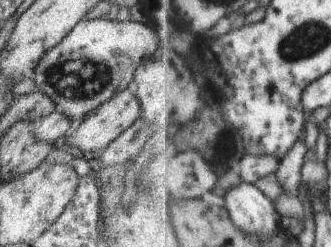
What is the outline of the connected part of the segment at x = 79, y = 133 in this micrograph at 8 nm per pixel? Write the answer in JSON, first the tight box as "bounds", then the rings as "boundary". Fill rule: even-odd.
{"bounds":[63,88,146,152],"boundary":[[[129,88],[122,90],[114,94],[109,100],[101,103],[95,110],[89,111],[85,118],[70,123],[67,128],[69,131],[65,132],[65,136],[63,136],[64,141],[67,141],[67,144],[75,141],[75,148],[79,148],[81,152],[101,150],[113,139],[116,139],[121,132],[129,128],[139,118],[145,108],[146,104],[142,103],[139,97],[131,92]]]}

